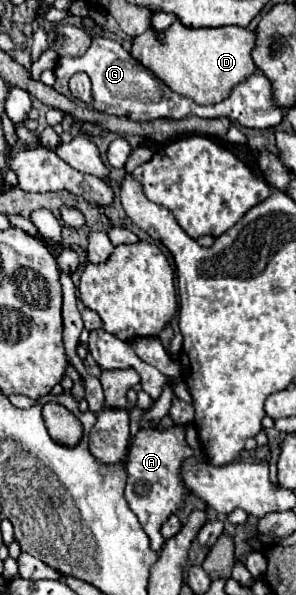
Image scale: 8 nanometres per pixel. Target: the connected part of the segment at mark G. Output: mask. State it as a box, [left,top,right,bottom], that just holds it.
[54,36,174,122]

